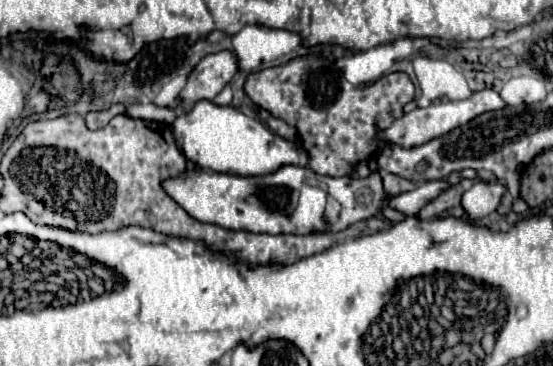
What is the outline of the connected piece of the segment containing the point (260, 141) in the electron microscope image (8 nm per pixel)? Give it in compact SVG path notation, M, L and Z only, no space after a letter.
M201 100L189 112L177 116L171 128L177 148L183 152L183 156L203 170L261 176L273 174L273 170L279 170L287 164L307 166L309 162L309 156L301 144L277 136L265 124L245 116L243 112L237 112L233 106L217 106L209 100Z

